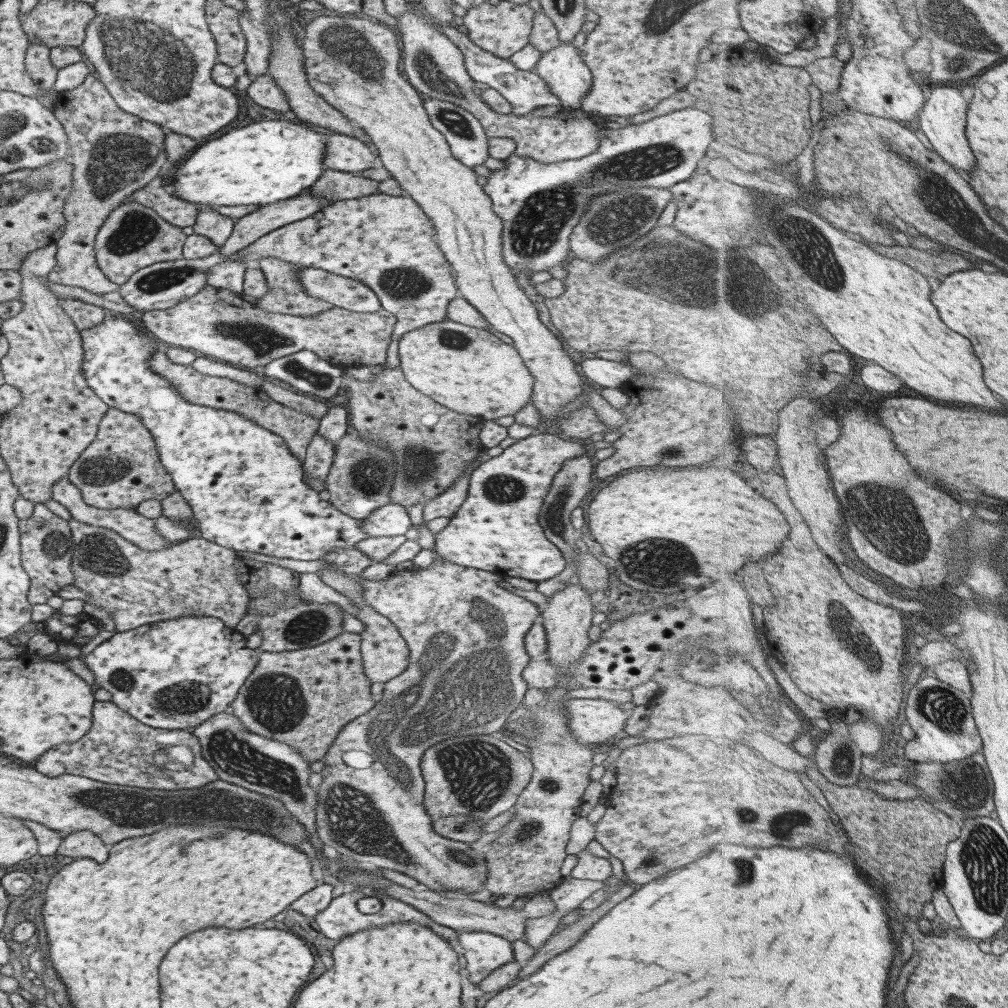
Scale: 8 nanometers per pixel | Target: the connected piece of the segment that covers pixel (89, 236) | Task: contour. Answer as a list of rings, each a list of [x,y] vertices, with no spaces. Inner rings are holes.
[[[94,73],[85,76],[77,88],[59,93],[52,111],[69,143],[71,156],[68,161],[72,166],[73,182],[63,208],[64,231],[53,242],[59,270],[49,271],[46,278],[52,283],[76,286],[91,294],[117,291],[119,285],[107,280],[97,266],[94,236],[105,217],[123,204],[134,190],[156,181],[159,168],[167,161],[165,131],[157,124],[122,112]]]

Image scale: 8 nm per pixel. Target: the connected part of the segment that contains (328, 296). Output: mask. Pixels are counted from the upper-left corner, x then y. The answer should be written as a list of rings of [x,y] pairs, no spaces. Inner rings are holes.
[[[301,267],[296,282],[305,294],[337,308],[363,313],[381,309],[375,293],[360,280],[339,276],[320,268]]]

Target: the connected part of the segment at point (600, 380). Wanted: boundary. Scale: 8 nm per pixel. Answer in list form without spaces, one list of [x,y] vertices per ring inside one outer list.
[[[603,358],[582,359],[578,364],[579,373],[594,386],[619,388],[622,382],[630,379],[632,370],[622,361]]]

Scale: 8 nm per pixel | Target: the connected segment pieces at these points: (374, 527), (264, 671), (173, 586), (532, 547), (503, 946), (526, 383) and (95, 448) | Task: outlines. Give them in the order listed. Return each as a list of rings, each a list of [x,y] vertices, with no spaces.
[[[393,503],[376,508],[358,524],[369,537],[403,535],[411,525],[406,507]]]
[[[343,631],[332,639],[326,640],[321,644],[316,644],[315,646],[294,650],[294,651],[283,651],[283,652],[265,652],[260,651],[257,662],[253,667],[253,670],[247,676],[245,683],[240,687],[240,690],[235,695],[235,698],[230,702],[232,708],[231,714],[236,716],[241,724],[253,734],[262,736],[263,738],[275,740],[290,746],[293,750],[296,750],[302,758],[307,762],[315,762],[324,756],[324,752],[329,750],[331,741],[334,736],[338,733],[338,730],[350,720],[357,718],[357,716],[362,715],[364,712],[369,711],[374,705],[375,700],[371,697],[370,693],[370,683],[365,677],[362,669],[362,658],[360,655],[360,636],[357,633],[350,633]]]
[[[72,518],[67,523],[73,545],[70,564],[73,587],[86,594],[85,604],[101,607],[111,615],[115,632],[178,617],[205,616],[217,618],[223,625],[233,628],[246,613],[248,593],[237,581],[236,556],[230,549],[201,537],[190,537],[163,550],[143,551],[108,528],[83,524]]]
[[[538,433],[536,435],[529,435],[525,438],[515,440],[513,444],[507,446],[505,449],[501,451],[501,454],[494,456],[493,458],[489,458],[486,461],[483,461],[481,464],[478,464],[468,476],[468,485],[467,492],[464,498],[464,501],[461,503],[461,506],[457,509],[457,512],[453,516],[450,516],[449,522],[446,527],[442,530],[439,530],[432,537],[429,537],[435,545],[431,550],[429,549],[420,549],[417,552],[417,555],[411,560],[414,567],[418,567],[421,569],[425,569],[431,567],[433,561],[437,561],[437,559],[441,559],[441,561],[447,561],[449,563],[457,564],[461,567],[475,568],[481,571],[488,571],[491,573],[497,573],[501,576],[501,578],[521,578],[523,580],[529,580],[539,584],[543,581],[547,581],[557,574],[563,571],[563,566],[565,562],[563,558],[561,558],[561,552],[559,552],[558,548],[551,544],[549,540],[545,540],[544,532],[542,531],[541,525],[538,523],[538,514],[542,505],[543,497],[549,488],[550,482],[552,478],[555,476],[555,473],[559,470],[559,467],[562,465],[562,462],[565,459],[570,459],[579,455],[585,455],[584,451],[586,448],[590,448],[590,445],[586,443],[582,443],[581,445],[577,445],[577,443],[573,443],[572,441],[565,441],[560,437],[557,437],[555,434],[549,433]]]
[[[465,930],[457,933],[457,939],[463,948],[465,970],[475,986],[479,986],[489,973],[514,961],[510,942],[496,934]]]
[[[445,319],[406,332],[397,342],[398,367],[404,379],[415,390],[431,400],[457,413],[465,413],[481,420],[495,420],[500,416],[514,415],[530,400],[532,376],[522,363],[513,346],[503,344],[489,331],[465,326]]]
[[[108,407],[99,421],[95,438],[81,452],[79,458],[69,467],[67,479],[80,490],[80,496],[86,505],[98,509],[117,507],[135,509],[143,500],[163,500],[174,491],[174,484],[168,472],[163,468],[152,434],[145,428],[137,415]]]

